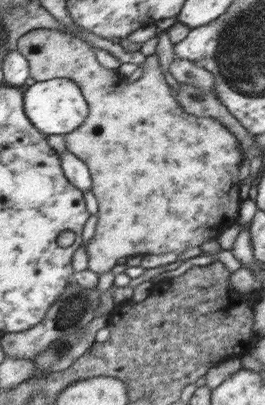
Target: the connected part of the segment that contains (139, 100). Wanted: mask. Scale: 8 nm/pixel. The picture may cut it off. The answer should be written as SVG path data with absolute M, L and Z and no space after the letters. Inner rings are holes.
M34 29L24 33L16 43L16 52L18 52L24 60L28 62L29 77L35 82L47 81L55 78L65 78L72 80L85 98L85 102L91 106L91 114L77 128L77 130L65 134L64 145L67 150L75 155L89 171L91 181L91 192L97 201L97 224L92 238L85 247L87 255L87 269L92 273L101 274L116 265L116 260L120 257L133 257L142 255L164 255L164 253L178 253L191 247L199 247L207 239L218 239L218 235L233 223L238 223L238 219L242 219L242 163L246 163L246 151L240 151L238 139L234 135L234 131L230 131L230 127L226 127L226 123L220 123L218 118L206 119L194 117L190 115L190 111L186 111L186 107L182 107L182 103L178 103L178 90L170 87L170 75L166 75L166 67L162 67L162 63L158 63L155 54L149 55L144 64L142 76L137 81L127 84L126 79L118 76L117 71L108 70L98 62L94 55L94 47L88 45L84 40L69 34L68 32L55 31L52 29Z

